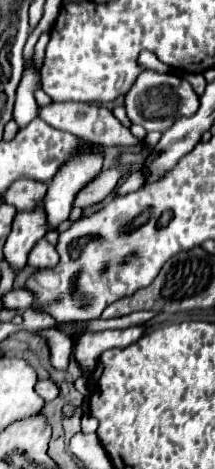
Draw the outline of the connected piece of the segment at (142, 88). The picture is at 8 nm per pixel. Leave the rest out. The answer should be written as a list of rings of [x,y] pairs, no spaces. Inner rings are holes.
[[[145,70],[137,76],[131,90],[125,94],[123,106],[133,124],[141,124],[147,132],[153,130],[165,132],[177,118],[193,116],[197,112],[199,96],[193,92],[191,84],[185,78],[179,78],[175,74],[159,74],[153,70]]]

